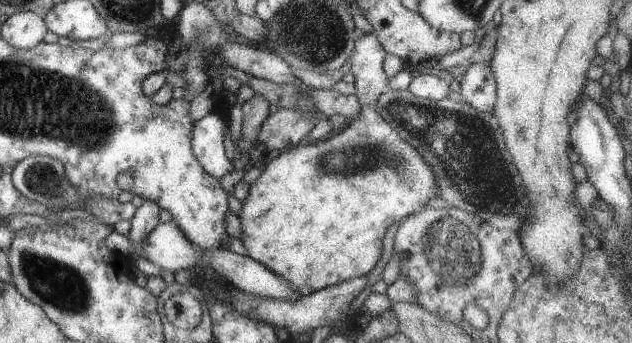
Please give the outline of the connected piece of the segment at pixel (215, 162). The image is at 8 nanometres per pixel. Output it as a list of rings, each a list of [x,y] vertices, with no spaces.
[[[217,94],[210,112],[194,122],[191,138],[197,161],[209,175],[218,180],[233,170],[225,151],[225,133],[231,123],[228,103],[228,99],[221,99]]]

